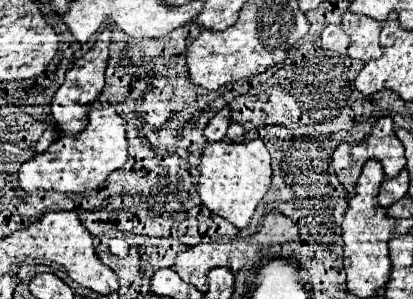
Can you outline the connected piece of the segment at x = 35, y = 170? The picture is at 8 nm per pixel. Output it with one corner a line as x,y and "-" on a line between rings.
103,105
91,109
89,123
83,131
75,135
61,135
57,141
49,145
49,149
33,159
25,161
19,169
19,183
25,193
35,191
63,191
63,193
83,193
89,189
97,189
105,177
121,169
127,161
127,137
125,137
125,121
117,115
113,105

